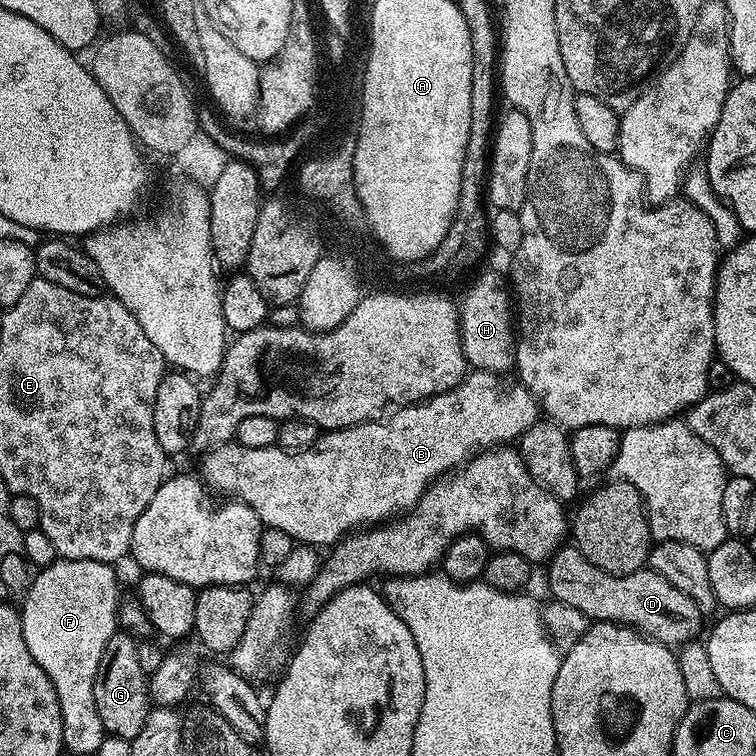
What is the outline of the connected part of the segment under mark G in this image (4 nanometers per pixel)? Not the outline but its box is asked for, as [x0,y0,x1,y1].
[94,630,150,741]

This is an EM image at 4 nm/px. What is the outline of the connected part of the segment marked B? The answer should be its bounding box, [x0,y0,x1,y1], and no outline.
[198,371,542,546]

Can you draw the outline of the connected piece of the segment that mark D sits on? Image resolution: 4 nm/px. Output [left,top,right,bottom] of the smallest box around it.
[547,546,702,646]

